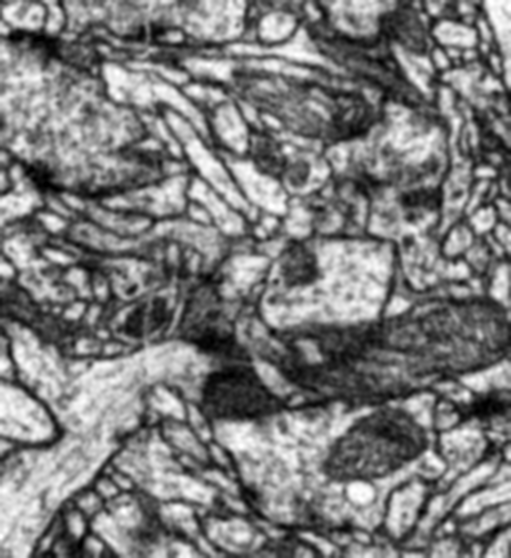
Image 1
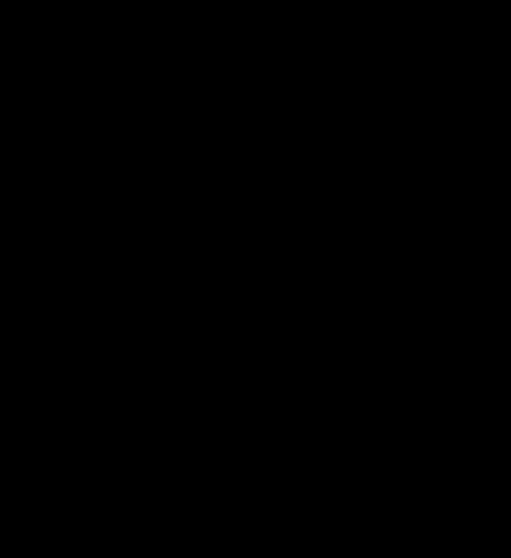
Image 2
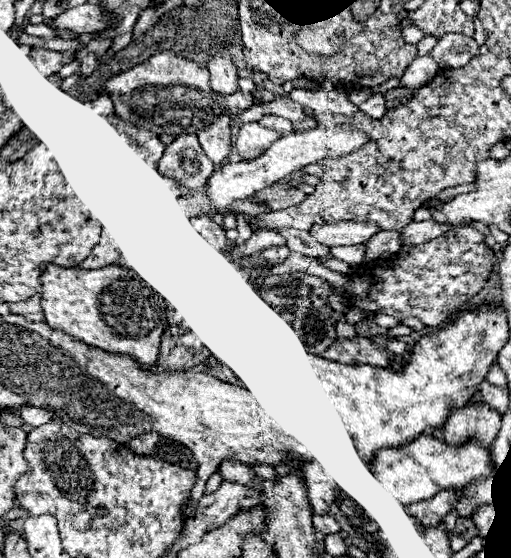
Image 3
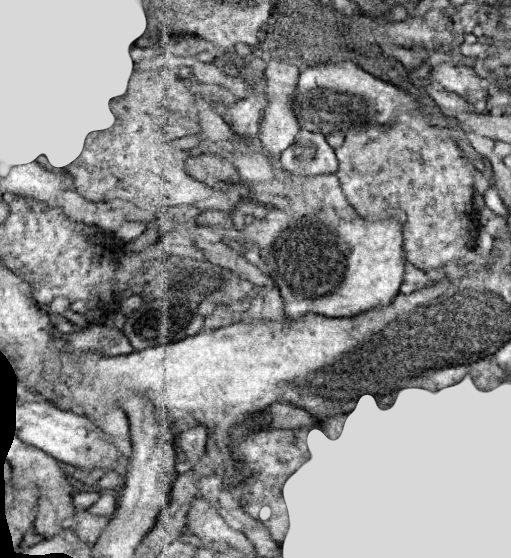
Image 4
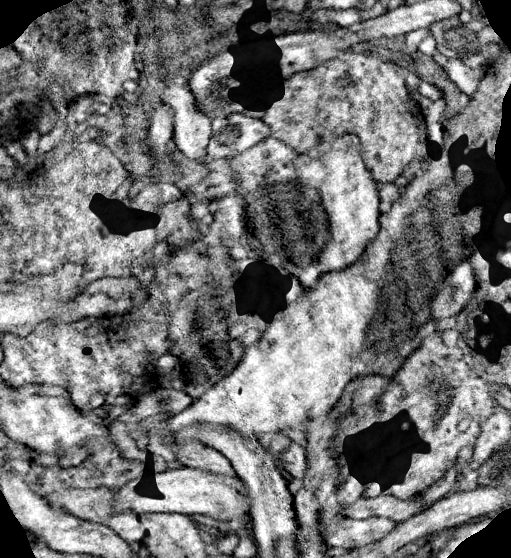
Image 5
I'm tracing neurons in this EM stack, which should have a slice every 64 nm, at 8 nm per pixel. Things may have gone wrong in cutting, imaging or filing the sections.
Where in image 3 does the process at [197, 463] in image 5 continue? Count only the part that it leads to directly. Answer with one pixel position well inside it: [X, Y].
[321, 483]

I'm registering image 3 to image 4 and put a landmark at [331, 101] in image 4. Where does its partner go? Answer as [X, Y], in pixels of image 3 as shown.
[175, 98]

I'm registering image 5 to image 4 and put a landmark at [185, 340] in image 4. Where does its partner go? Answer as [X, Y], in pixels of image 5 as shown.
[237, 368]

